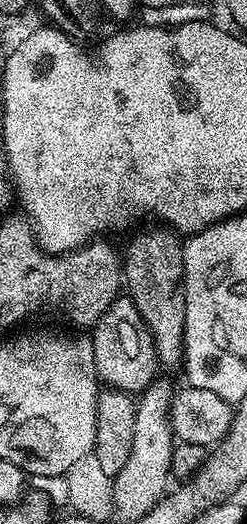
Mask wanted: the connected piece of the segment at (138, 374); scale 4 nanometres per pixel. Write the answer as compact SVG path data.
M126 296L115 299L107 311L96 320L89 334L95 361L95 373L100 383L112 390L142 392L157 377L157 355L147 326L141 320L137 308Z

